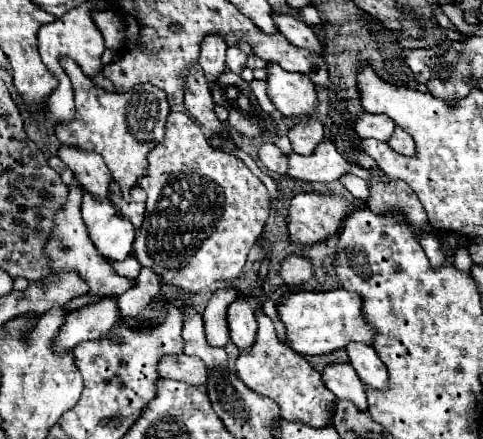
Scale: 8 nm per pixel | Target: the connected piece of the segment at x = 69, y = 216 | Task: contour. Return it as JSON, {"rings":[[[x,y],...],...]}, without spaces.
{"rings":[[[74,180],[74,184],[68,186],[68,196],[66,202],[62,206],[62,210],[58,210],[58,214],[54,214],[54,230],[50,232],[50,238],[46,240],[44,246],[44,254],[50,260],[50,276],[54,274],[64,274],[64,272],[74,272],[78,274],[86,286],[88,298],[106,298],[106,296],[120,296],[126,290],[136,286],[136,280],[130,280],[126,276],[120,276],[114,272],[114,268],[110,266],[110,262],[106,262],[94,248],[92,240],[88,238],[84,220],[80,216],[80,202],[82,202],[82,186]]]}

